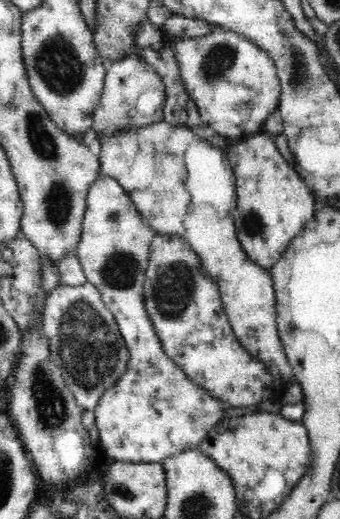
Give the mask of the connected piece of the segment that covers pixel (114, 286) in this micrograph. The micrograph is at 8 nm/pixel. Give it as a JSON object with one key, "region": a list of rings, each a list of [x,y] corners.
{"region":[[[101,176],[90,186],[86,203],[82,238],[75,253],[84,269],[87,281],[100,291],[104,305],[114,316],[129,353],[126,370],[119,376],[114,386],[108,387],[101,394],[94,410],[101,450],[108,456],[108,460],[162,463],[174,454],[197,450],[210,430],[214,430],[228,418],[228,410],[222,408],[222,399],[214,397],[206,389],[188,379],[184,369],[166,355],[162,341],[154,330],[145,308],[143,288],[145,272],[149,265],[150,248],[156,234],[142,220],[130,195],[114,178]]]}

